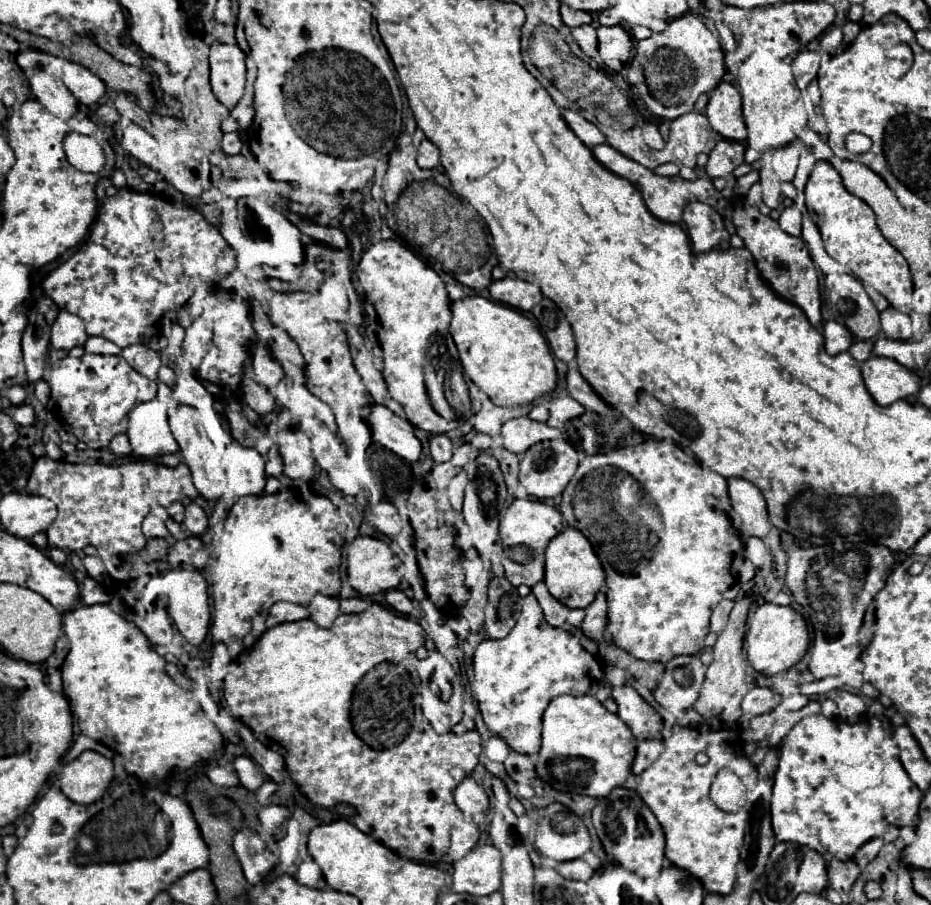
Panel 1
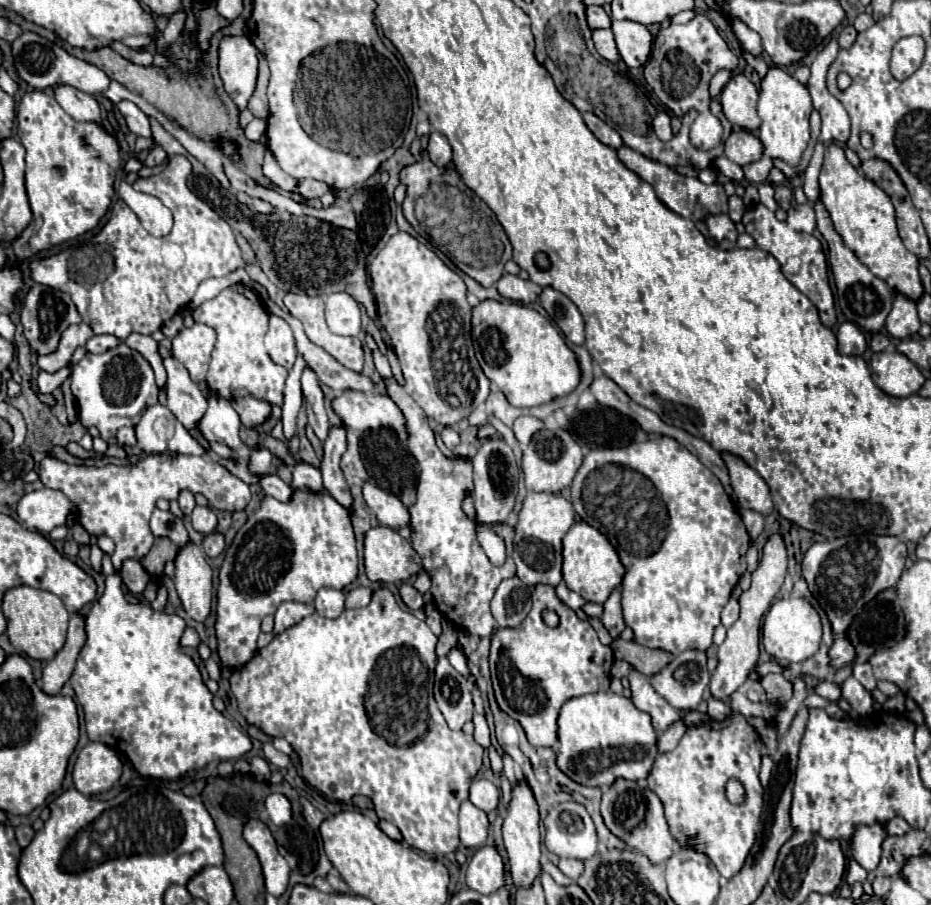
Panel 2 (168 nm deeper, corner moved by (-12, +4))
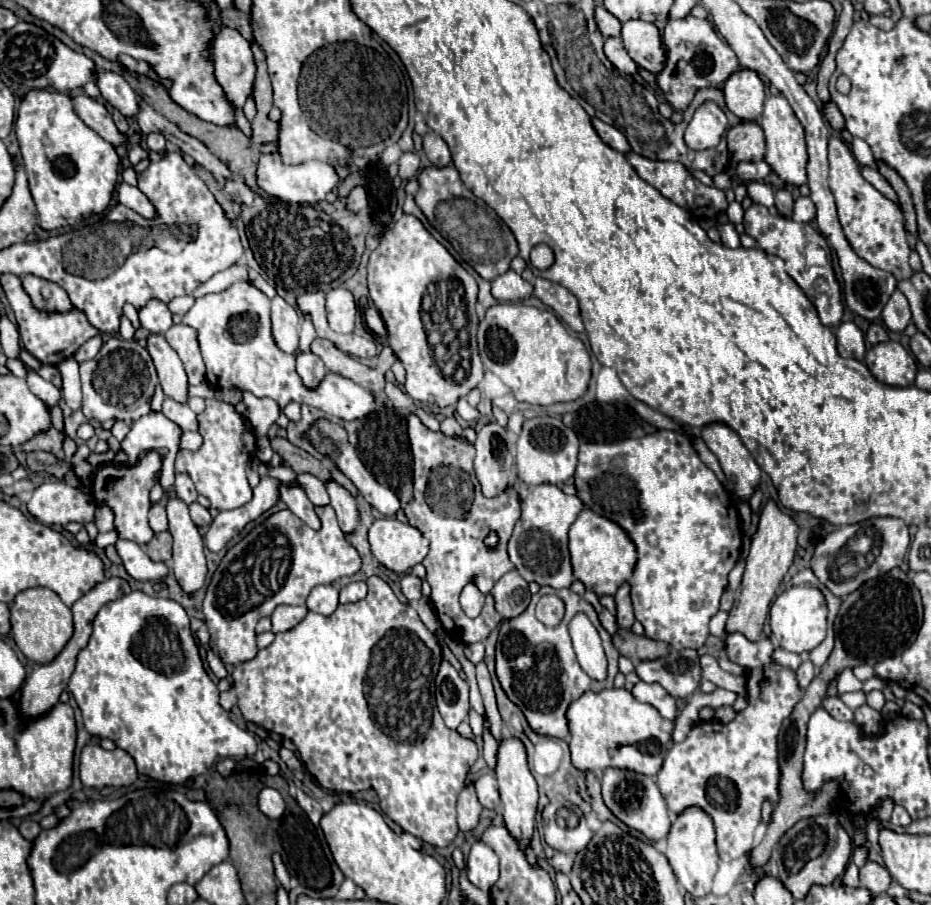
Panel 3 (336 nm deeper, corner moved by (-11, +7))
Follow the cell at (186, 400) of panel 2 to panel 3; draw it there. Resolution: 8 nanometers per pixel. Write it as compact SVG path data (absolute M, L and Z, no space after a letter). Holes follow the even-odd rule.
M149 334L147 350L157 368L165 396L179 402L187 402L187 374L183 372L183 362L179 360L177 352L167 344L165 336Z

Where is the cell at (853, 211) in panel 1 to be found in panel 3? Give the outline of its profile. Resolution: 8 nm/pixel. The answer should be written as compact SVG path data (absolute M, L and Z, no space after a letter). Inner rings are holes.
M831 136L829 140L829 166L829 188L835 196L839 222L849 246L857 252L857 256L863 256L863 260L867 260L871 266L891 272L897 280L909 278L913 274L909 266L911 248L907 244L905 220L899 206L887 200L861 176L861 168L855 156L851 154L851 148L839 136Z

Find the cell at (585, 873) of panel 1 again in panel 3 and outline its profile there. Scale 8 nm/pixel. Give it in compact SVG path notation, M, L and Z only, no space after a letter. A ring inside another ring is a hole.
M555 852L555 856L551 858L551 866L557 870L557 872L565 872L569 874L571 868L573 868L573 858L563 854L563 852Z

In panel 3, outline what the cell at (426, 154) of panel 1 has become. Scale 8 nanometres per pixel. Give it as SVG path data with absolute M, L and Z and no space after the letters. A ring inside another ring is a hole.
M431 130L423 136L423 150L433 166L447 166L451 162L451 154L445 140Z

